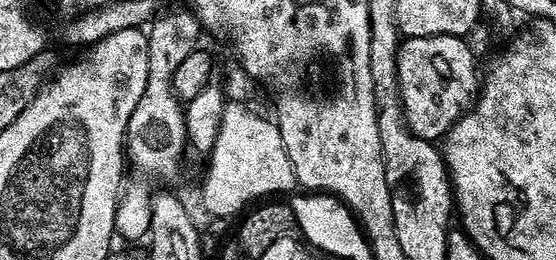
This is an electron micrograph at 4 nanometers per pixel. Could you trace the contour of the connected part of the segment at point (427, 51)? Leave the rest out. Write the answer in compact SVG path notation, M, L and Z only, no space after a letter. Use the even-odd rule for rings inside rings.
M438 34L426 38L413 36L401 39L400 48L396 52L396 73L398 74L398 91L400 105L404 108L404 117L408 128L418 138L439 141L447 136L454 122L472 107L478 95L478 68L476 72L476 56L472 53L469 41L463 36Z

